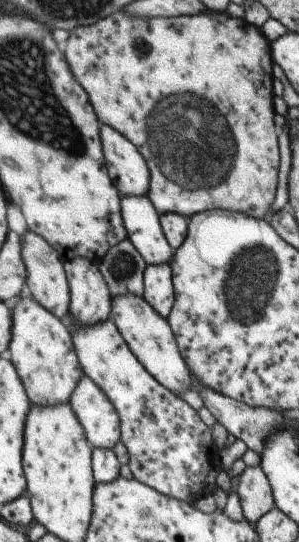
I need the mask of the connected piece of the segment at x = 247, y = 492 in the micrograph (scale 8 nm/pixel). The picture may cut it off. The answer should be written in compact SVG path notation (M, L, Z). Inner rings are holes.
M245 466L235 487L243 519L254 524L274 507L268 479L259 466Z

